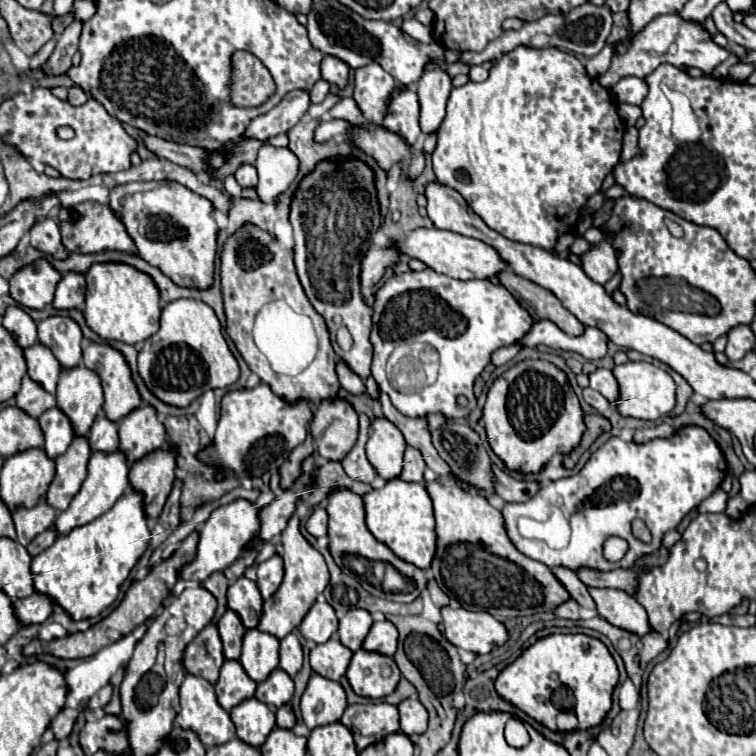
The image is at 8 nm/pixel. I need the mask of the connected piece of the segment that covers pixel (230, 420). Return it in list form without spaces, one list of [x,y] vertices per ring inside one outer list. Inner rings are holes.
[[[259,383],[255,389],[229,391],[221,401],[215,443],[211,449],[203,451],[203,461],[219,461],[223,469],[231,469],[235,475],[247,473],[249,477],[259,477],[265,471],[273,473],[285,461],[285,457],[305,441],[311,419],[311,401],[299,399],[295,403],[287,403],[265,383]]]

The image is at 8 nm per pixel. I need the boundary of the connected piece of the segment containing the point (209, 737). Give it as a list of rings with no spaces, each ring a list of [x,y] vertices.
[[[185,675],[181,689],[179,689],[179,695],[181,695],[181,713],[177,715],[175,723],[181,725],[183,729],[195,731],[207,749],[213,745],[223,745],[235,737],[235,725],[233,725],[229,713],[217,703],[213,685],[209,681],[203,681],[203,677]]]

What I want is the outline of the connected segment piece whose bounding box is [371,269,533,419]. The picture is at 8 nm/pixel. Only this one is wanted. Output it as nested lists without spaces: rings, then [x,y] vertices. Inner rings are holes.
[[[433,269],[409,271],[393,275],[375,295],[373,305],[373,367],[371,375],[385,391],[393,405],[407,417],[425,417],[429,413],[443,413],[447,419],[467,417],[477,399],[473,395],[473,383],[489,363],[489,355],[505,345],[513,345],[531,329],[531,315],[503,289],[491,281],[459,281]],[[401,343],[427,343],[439,351],[441,369],[433,385],[417,393],[399,393],[391,387],[385,365],[395,347]],[[457,397],[467,397],[467,405],[459,407]]]

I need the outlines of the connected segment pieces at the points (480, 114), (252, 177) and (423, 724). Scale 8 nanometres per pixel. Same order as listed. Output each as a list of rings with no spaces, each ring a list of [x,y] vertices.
[[[533,47],[513,49],[511,53],[505,53],[499,61],[495,61],[487,81],[483,81],[483,83],[469,81],[467,85],[455,87],[451,91],[449,101],[447,101],[445,119],[443,119],[443,123],[437,131],[437,147],[433,151],[435,177],[437,177],[439,183],[457,189],[467,199],[471,209],[497,233],[505,235],[511,241],[537,245],[537,247],[543,247],[543,249],[553,249],[557,245],[559,235],[565,235],[565,233],[575,229],[581,207],[587,203],[589,195],[593,195],[595,191],[601,189],[601,183],[603,183],[605,175],[619,163],[621,139],[623,139],[623,133],[625,133],[625,125],[623,125],[621,117],[617,115],[615,105],[617,103],[615,103],[615,97],[611,95],[611,91],[601,87],[595,79],[587,77],[583,65],[579,63],[579,59],[575,55],[563,53],[563,51],[553,49],[553,47],[547,47],[547,49],[533,49]]]
[[[243,163],[235,171],[235,179],[239,181],[241,187],[255,187],[257,185],[257,169],[249,163]]]
[[[405,699],[399,703],[401,731],[407,735],[423,733],[427,729],[427,709],[419,699]]]

